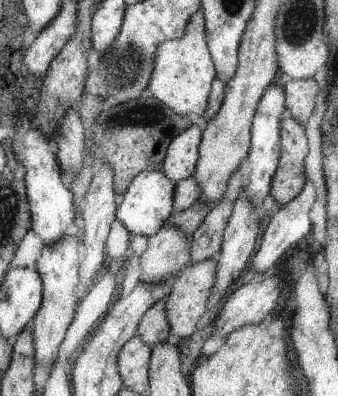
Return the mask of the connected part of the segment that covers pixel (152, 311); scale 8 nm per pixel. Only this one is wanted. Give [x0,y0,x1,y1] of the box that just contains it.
[137,299,169,347]

